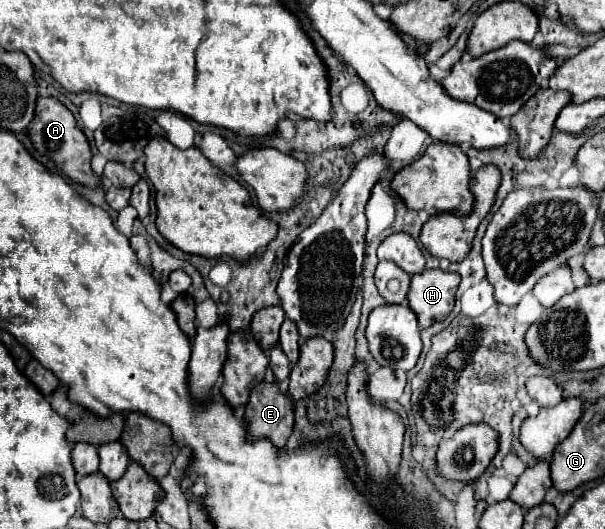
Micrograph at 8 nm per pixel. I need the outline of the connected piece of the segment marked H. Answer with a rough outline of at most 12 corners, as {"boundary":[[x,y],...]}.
{"boundary":[[422,271],[412,277],[408,303],[422,329],[454,307],[460,275]]}

